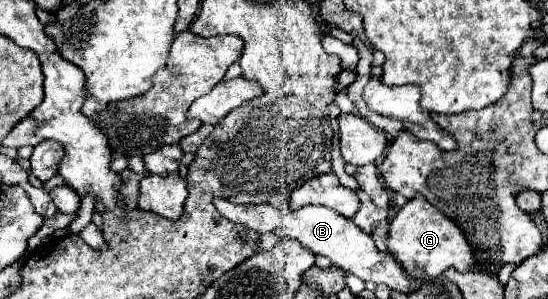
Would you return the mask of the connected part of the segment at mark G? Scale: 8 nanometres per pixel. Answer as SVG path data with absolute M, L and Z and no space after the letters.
M420 193L412 197L392 219L386 245L390 253L394 253L396 259L404 265L404 269L416 279L438 281L450 267L454 267L456 271L478 271L478 263L474 261L474 249L466 241L462 229L432 203L428 203Z

